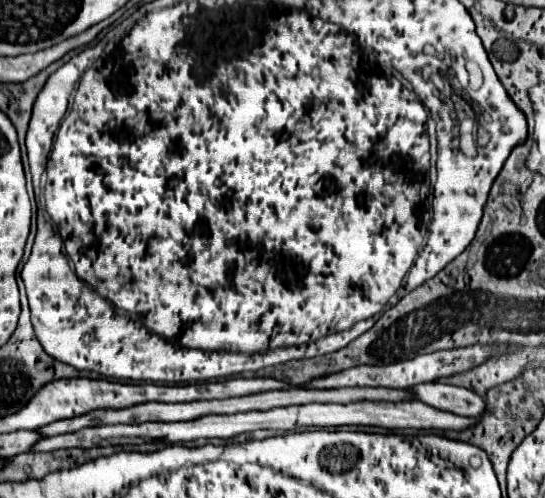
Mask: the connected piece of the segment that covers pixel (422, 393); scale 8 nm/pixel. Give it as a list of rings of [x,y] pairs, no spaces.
[[[429,382],[429,384],[415,384],[407,388],[407,392],[413,396],[413,400],[441,408],[443,412],[455,412],[457,416],[479,416],[485,408],[483,396],[451,384],[441,382]]]

